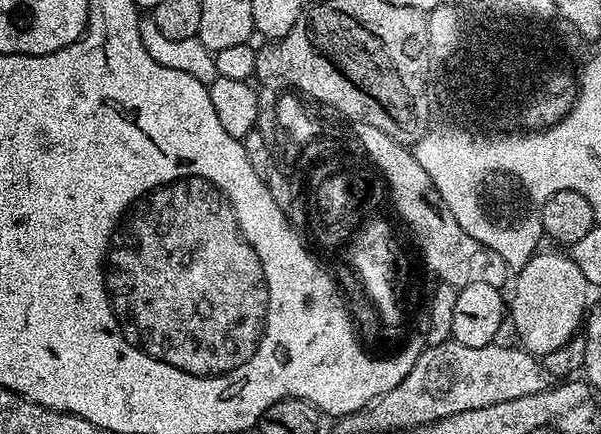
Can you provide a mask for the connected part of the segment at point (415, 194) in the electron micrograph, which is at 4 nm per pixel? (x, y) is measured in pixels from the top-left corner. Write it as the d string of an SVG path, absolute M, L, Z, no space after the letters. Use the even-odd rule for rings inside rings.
M364 124L359 131L366 147L388 172L389 180L392 181L393 188L396 188L397 205L400 205L401 212L408 216L410 224L417 229L416 247L421 247L421 256L425 259L426 266L438 276L436 279L458 290L475 282L487 282L487 286L504 289L511 280L511 270L507 262L503 262L503 258L499 258L495 250L471 238L471 234L467 234L463 226L459 226L455 214L447 210L447 202L443 202L439 190L435 190L431 174L427 174L427 170L419 166L412 147L395 142L391 134L383 134L383 130L376 126Z

